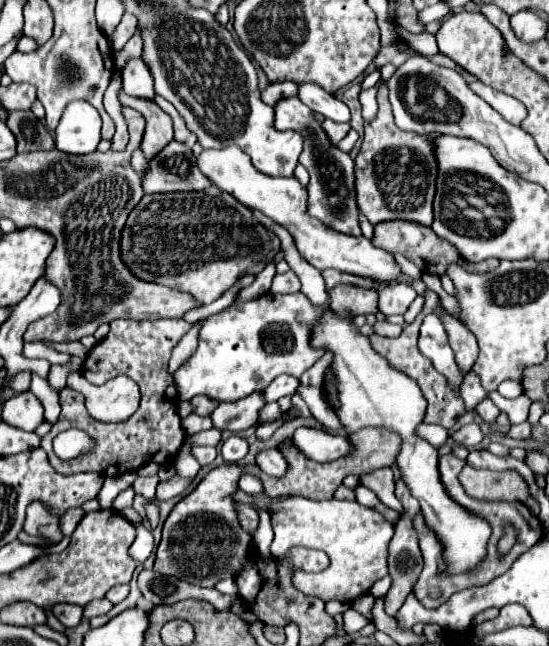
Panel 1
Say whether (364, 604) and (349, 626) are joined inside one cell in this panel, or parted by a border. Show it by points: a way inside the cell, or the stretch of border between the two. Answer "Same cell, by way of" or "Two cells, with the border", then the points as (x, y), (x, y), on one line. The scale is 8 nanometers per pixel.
Two cells, with the border (352, 608), (355, 609), (357, 612), (360, 612), (364, 617), (366, 617), (366, 619), (368, 619), (369, 622)

